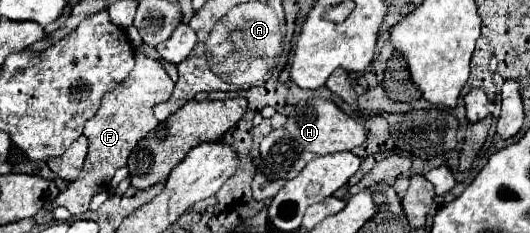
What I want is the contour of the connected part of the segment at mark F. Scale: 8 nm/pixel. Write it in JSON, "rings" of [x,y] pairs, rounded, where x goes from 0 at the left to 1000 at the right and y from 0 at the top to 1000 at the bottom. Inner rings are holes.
{"rings":[[[245,112],[238,146],[242,146],[242,172],[245,172],[245,189],[253,206],[253,232],[257,232],[253,240],[257,283],[242,318],[242,335],[223,361],[223,378],[196,403],[185,498],[170,506],[158,532],[158,575],[166,584],[166,661],[162,661],[162,687],[158,687],[158,721],[151,730],[147,764],[140,781],[132,781],[132,798],[121,824],[113,824],[106,841],[106,858],[98,858],[83,884],[87,901],[102,901],[109,884],[121,884],[140,927],[162,910],[174,841],[192,824],[192,815],[208,815],[208,781],[211,781],[219,730],[238,704],[253,627],[283,558],[291,558],[298,541],[298,515],[294,515],[287,464],[298,438],[309,438],[309,429],[321,421],[321,403],[328,386],[328,352],[321,343],[321,326],[313,318],[313,300],[302,283],[298,258],[287,258],[287,249],[279,249],[264,223],[268,163],[264,163],[260,129],[253,112]]]}

